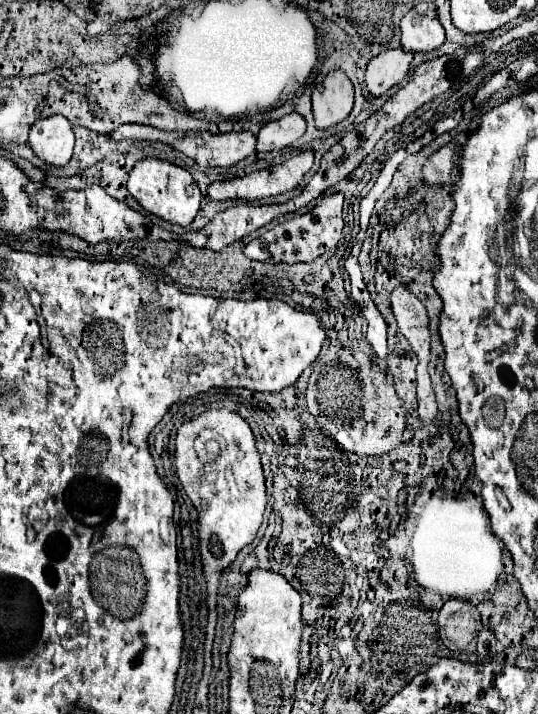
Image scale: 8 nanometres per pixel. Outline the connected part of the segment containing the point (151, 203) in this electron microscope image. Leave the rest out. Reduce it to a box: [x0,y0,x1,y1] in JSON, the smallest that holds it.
[127,158,201,226]

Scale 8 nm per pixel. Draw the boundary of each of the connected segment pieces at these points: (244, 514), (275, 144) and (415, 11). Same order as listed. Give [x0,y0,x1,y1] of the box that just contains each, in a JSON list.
[[175,410,267,592],[257,112,305,152],[401,4,445,52]]

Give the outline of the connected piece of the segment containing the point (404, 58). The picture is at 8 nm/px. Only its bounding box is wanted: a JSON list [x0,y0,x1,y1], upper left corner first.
[365,48,413,98]

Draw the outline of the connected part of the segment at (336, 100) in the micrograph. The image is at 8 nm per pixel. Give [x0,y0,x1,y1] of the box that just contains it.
[313,70,353,130]

